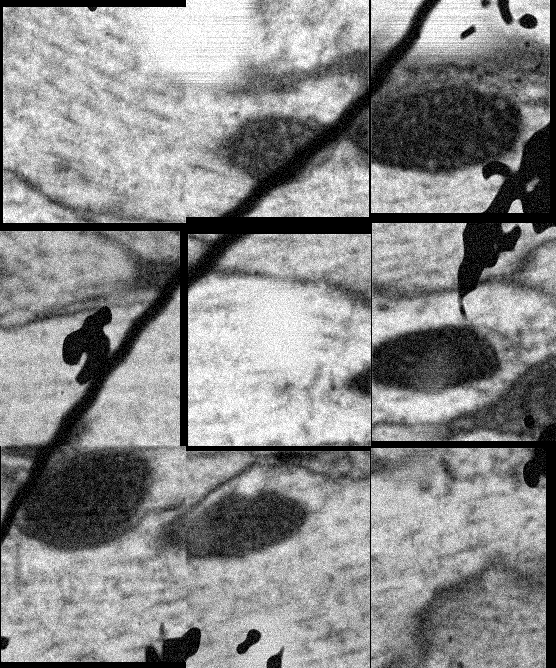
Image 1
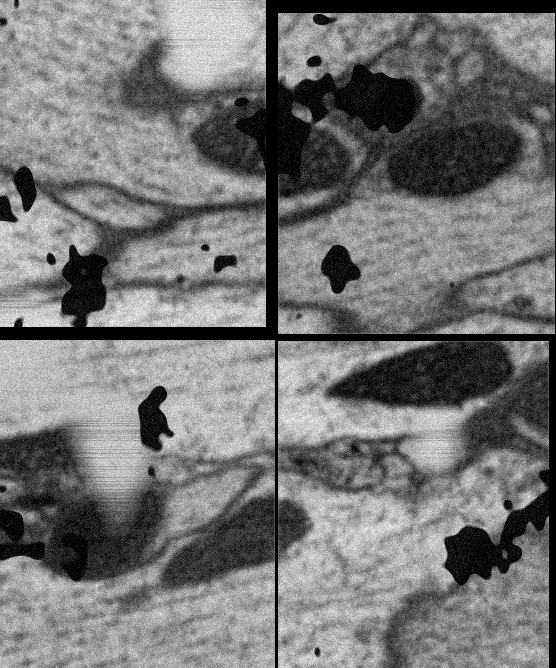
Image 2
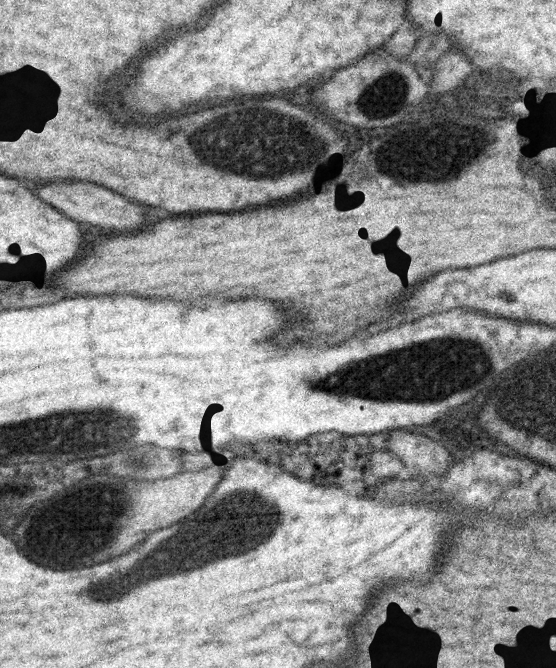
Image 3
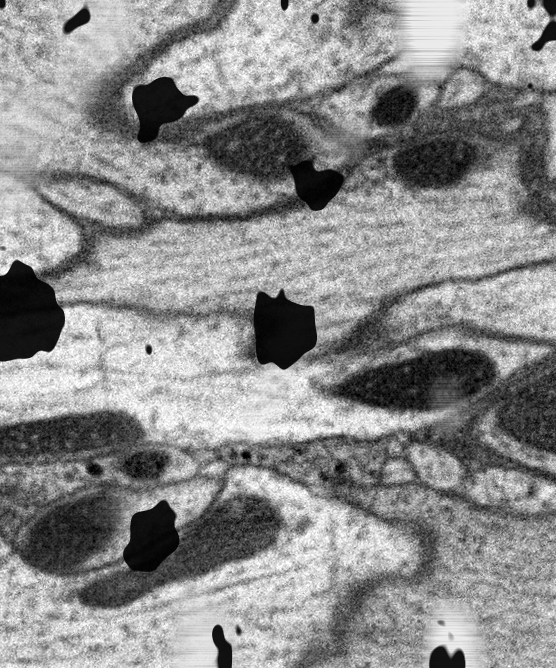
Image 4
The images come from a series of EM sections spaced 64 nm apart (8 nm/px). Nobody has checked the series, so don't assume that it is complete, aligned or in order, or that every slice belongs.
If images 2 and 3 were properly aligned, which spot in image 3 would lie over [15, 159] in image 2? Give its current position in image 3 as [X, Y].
[11, 160]

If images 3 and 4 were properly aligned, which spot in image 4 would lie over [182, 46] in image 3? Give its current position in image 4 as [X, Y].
[197, 50]

